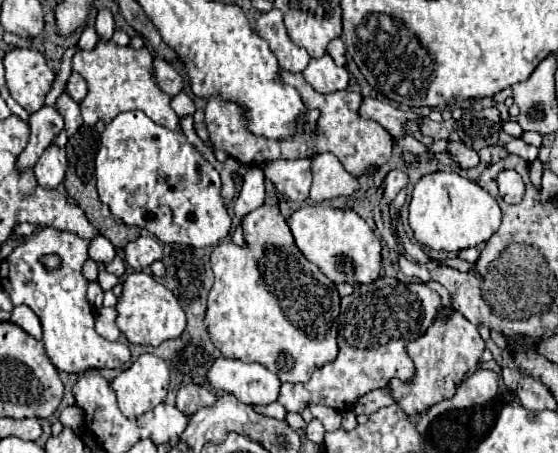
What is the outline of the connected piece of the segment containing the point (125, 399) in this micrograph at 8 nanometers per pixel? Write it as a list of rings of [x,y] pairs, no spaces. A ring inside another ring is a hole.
[[[143,353],[129,369],[111,381],[119,409],[135,419],[165,401],[169,391],[169,367],[157,355]]]

